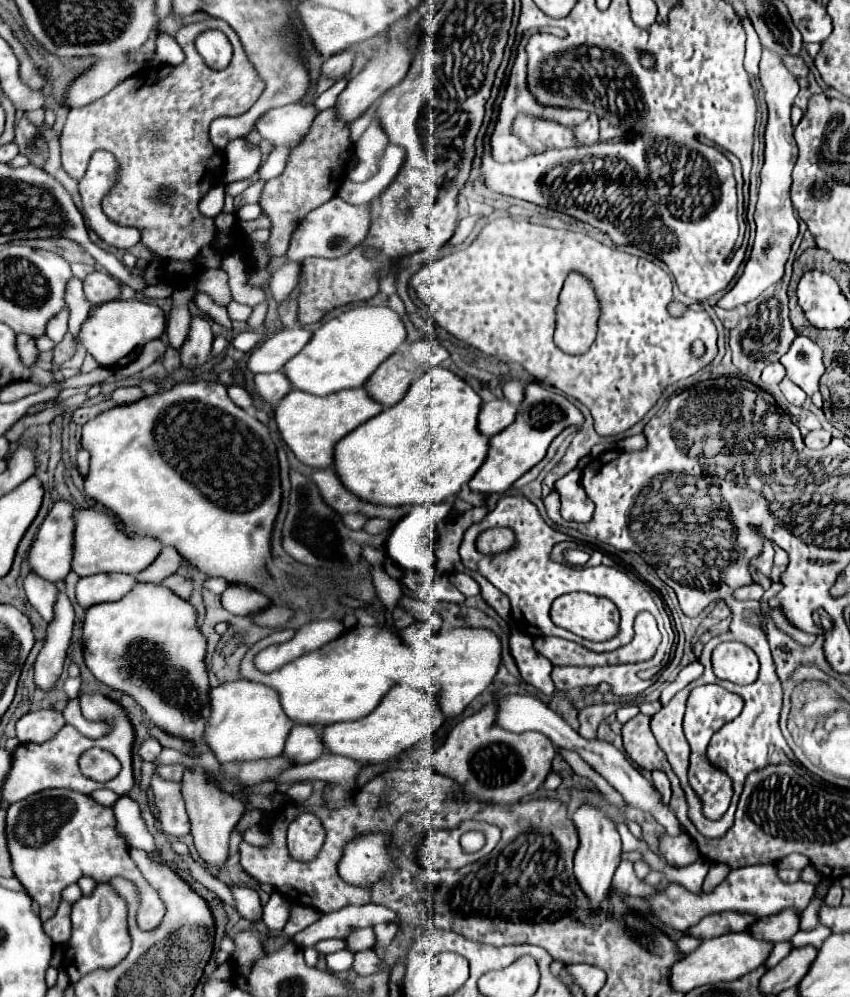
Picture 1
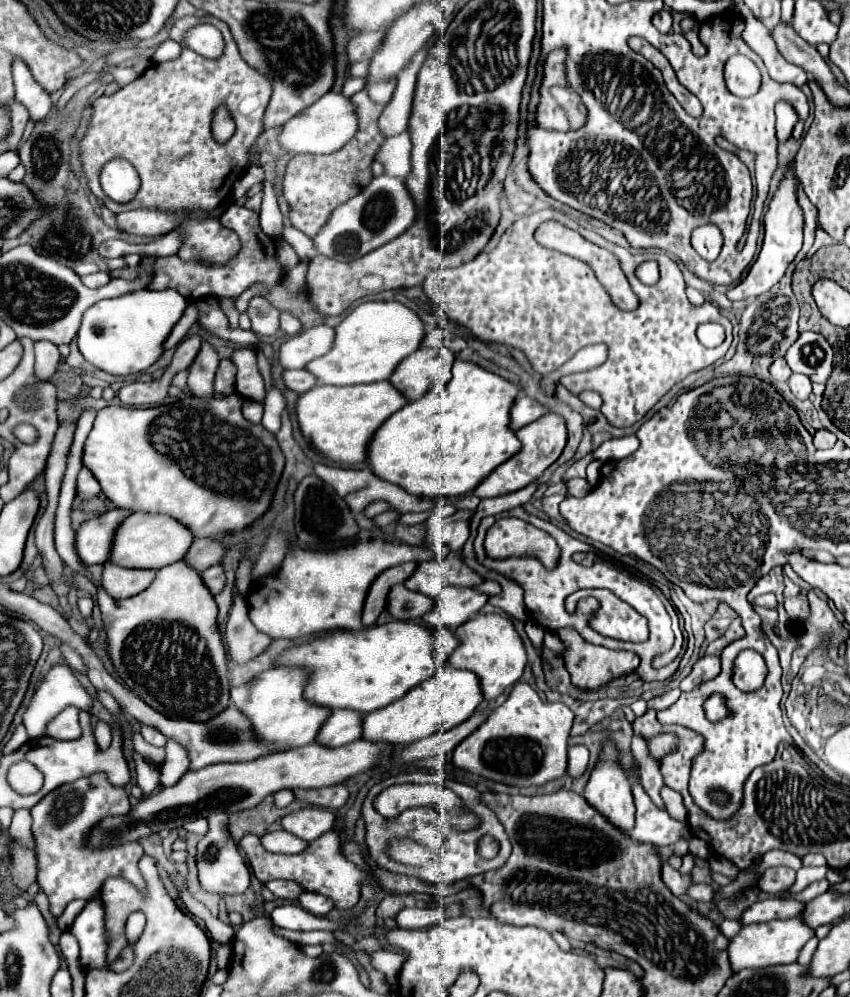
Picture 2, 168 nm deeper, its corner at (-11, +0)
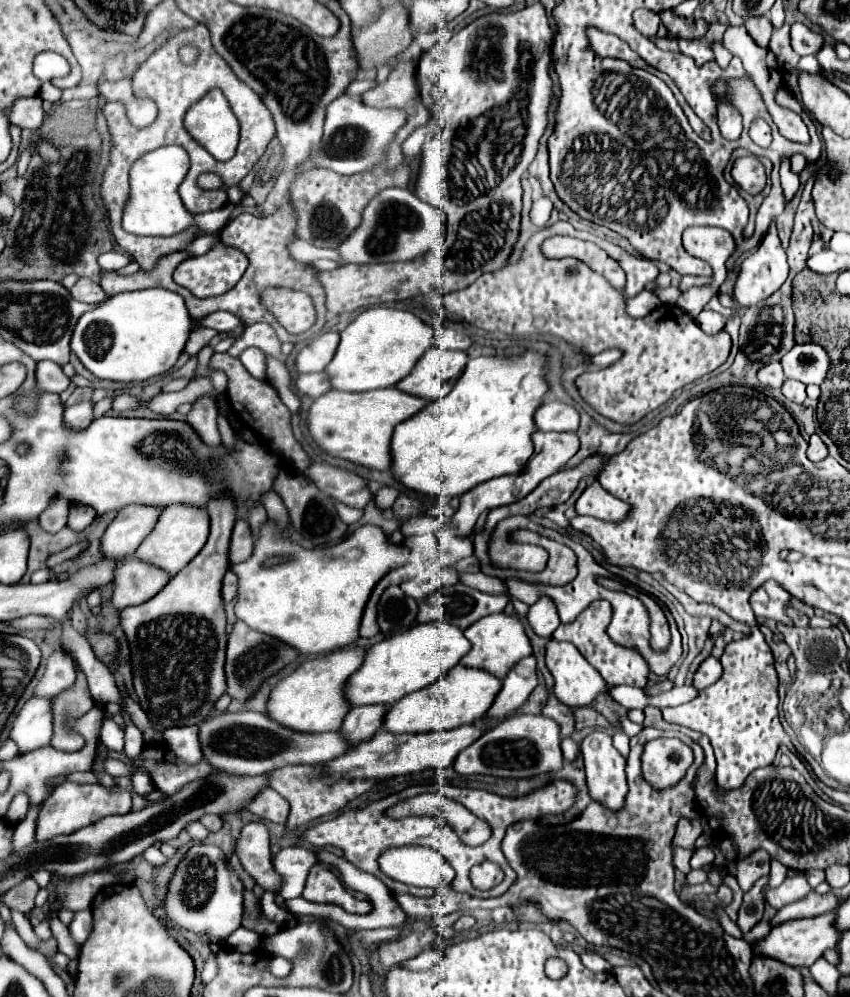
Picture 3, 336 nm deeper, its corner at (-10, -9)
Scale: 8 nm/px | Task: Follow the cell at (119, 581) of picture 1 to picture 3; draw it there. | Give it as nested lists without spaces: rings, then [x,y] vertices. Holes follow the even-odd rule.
[[[130,557],[118,565],[118,571],[114,571],[112,607],[120,611],[130,605],[140,605],[154,597],[168,579],[170,575],[166,571]]]

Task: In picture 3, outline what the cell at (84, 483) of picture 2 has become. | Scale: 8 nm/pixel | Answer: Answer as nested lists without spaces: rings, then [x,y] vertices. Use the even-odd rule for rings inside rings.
[[[72,505],[68,513],[68,527],[74,531],[86,529],[96,517],[94,507],[82,507],[82,505]]]

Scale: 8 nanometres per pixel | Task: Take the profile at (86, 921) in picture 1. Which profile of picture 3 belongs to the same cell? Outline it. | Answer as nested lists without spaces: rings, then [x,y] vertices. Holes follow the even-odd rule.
[[[86,909],[86,911],[78,911],[74,915],[74,921],[70,923],[70,935],[74,941],[78,941],[78,945],[86,943],[90,931],[92,931],[92,913]]]

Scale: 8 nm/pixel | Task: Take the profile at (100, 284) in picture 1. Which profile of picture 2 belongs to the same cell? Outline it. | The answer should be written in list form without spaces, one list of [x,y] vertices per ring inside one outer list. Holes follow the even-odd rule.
[[[95,272],[95,274],[89,274],[89,276],[83,276],[81,282],[89,288],[99,288],[99,286],[105,286],[109,282],[109,272]]]

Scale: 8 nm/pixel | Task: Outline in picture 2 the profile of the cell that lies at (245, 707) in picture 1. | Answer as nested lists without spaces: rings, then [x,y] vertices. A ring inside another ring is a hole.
[[[277,666],[259,674],[245,686],[231,688],[231,702],[239,706],[239,710],[243,710],[247,718],[251,718],[257,738],[263,738],[263,742],[275,742],[277,746],[287,746],[287,750],[297,748],[311,744],[319,734],[319,728],[331,714],[329,708],[315,706],[313,702],[303,698],[303,688],[307,686],[307,682],[307,670],[299,666]]]

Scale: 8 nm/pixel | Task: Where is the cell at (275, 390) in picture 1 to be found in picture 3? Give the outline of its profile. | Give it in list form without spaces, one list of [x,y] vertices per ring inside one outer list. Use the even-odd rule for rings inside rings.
[[[308,373],[308,375],[300,375],[294,381],[294,387],[300,395],[308,395],[312,399],[324,395],[326,391],[330,391],[330,383],[326,373]]]

